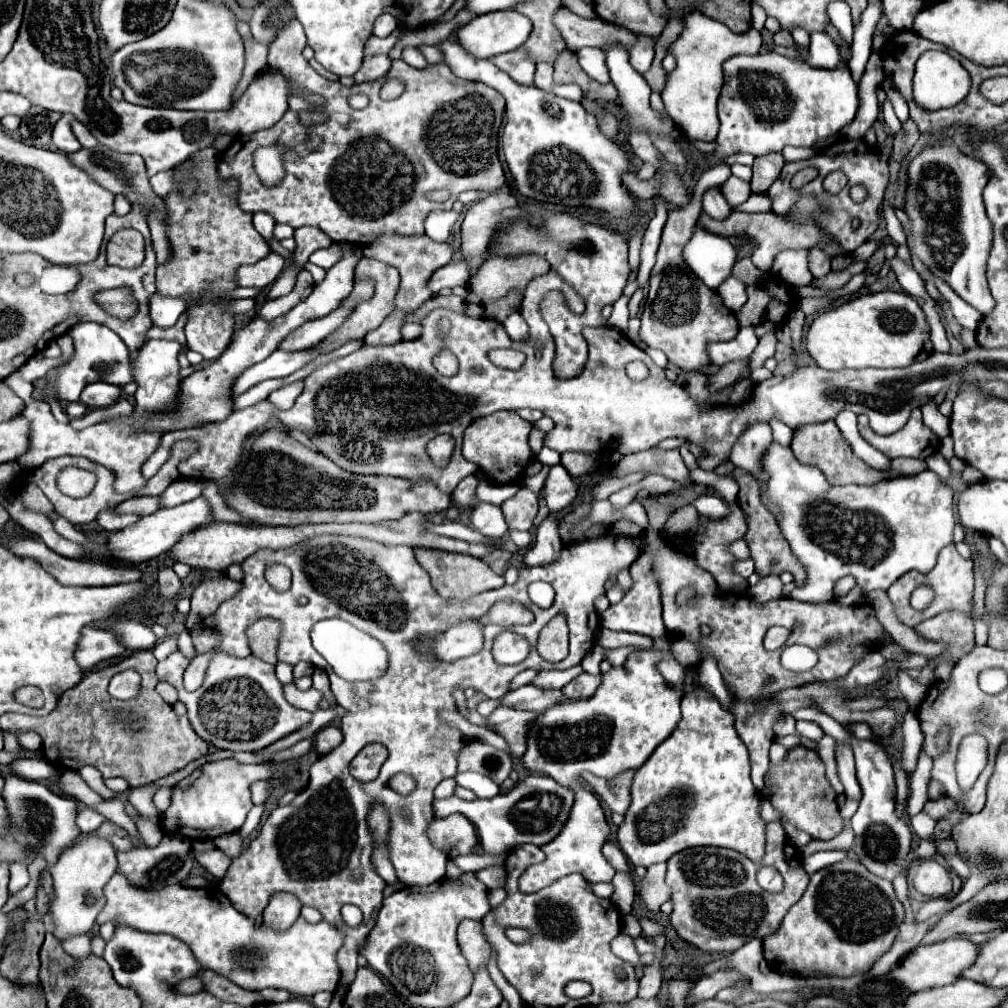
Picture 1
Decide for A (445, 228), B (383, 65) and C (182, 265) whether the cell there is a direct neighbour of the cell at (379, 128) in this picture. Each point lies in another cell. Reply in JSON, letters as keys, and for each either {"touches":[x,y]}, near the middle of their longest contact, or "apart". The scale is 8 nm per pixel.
{"A":{"touches":[429,213]},"B":{"touches":[369,81]},"C":{"touches":[236,189]}}

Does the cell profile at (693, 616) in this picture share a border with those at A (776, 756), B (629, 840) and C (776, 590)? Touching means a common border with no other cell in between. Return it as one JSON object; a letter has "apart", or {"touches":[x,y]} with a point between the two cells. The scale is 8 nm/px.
{"A":{"touches":[769,752]},"B":{"touches":[746,749]},"C":{"touches":[761,601]}}

